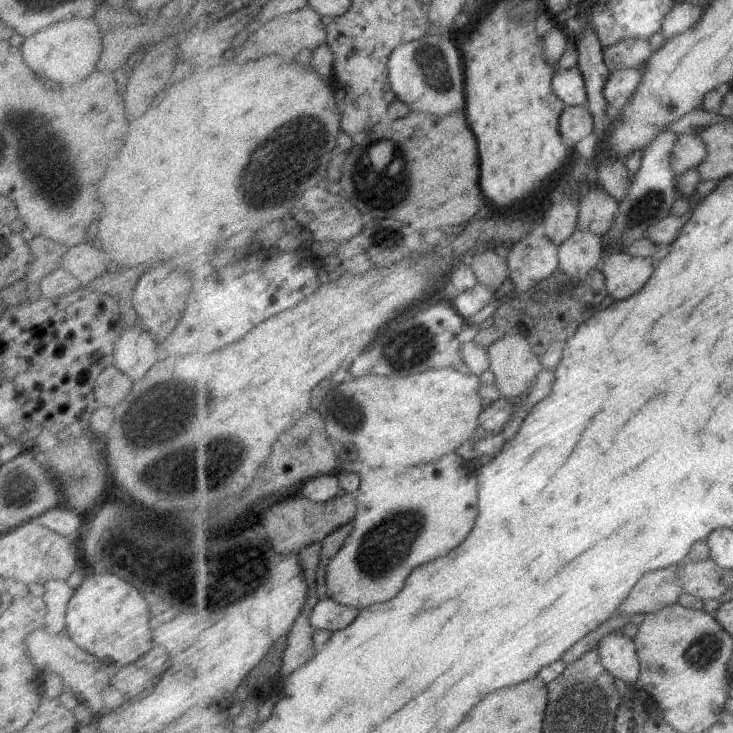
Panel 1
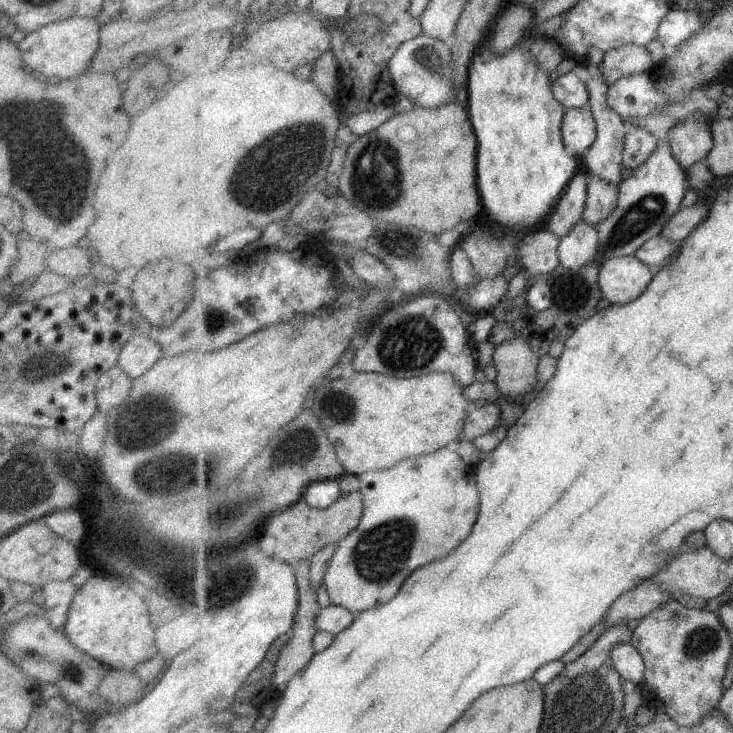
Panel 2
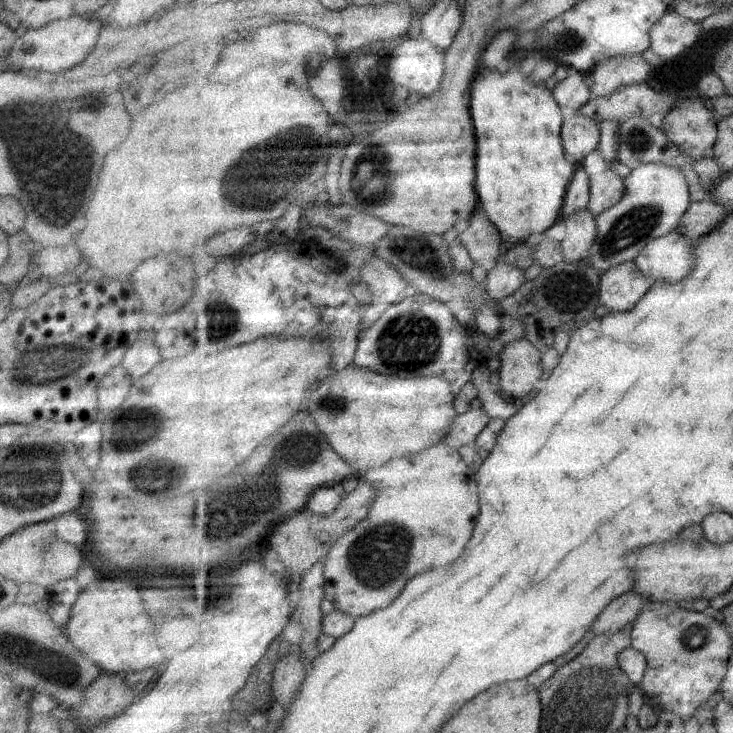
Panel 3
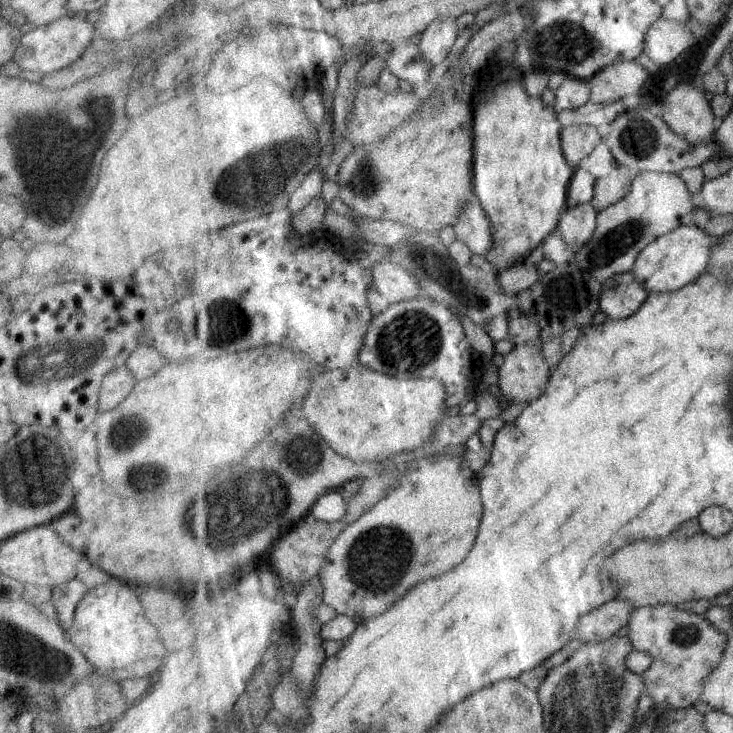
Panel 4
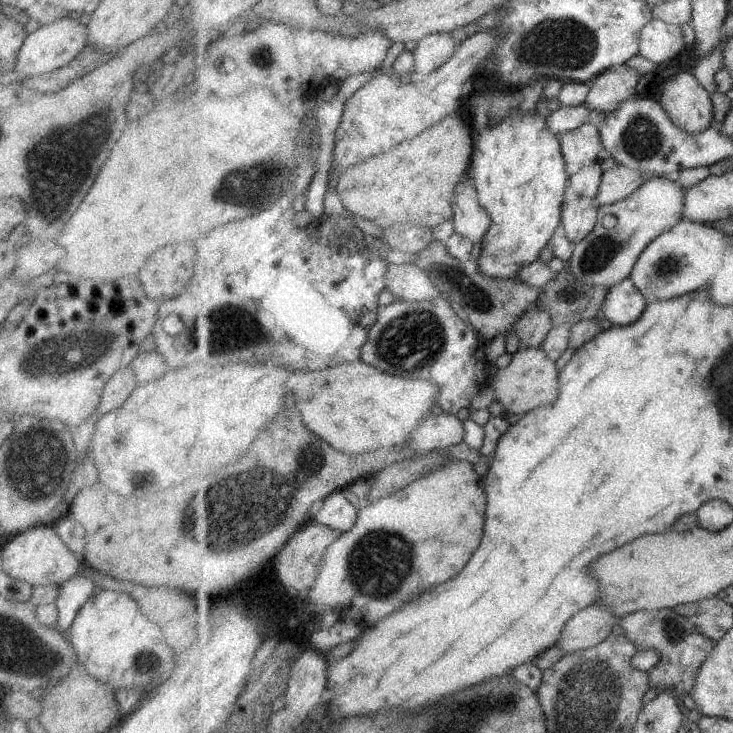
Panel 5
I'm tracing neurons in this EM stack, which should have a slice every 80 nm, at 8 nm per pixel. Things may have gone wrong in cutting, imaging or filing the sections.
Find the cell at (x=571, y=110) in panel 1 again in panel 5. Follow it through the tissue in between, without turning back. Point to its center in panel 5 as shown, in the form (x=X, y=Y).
(x=581, y=146)

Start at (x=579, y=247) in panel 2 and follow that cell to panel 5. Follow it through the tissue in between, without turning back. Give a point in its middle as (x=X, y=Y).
(x=579, y=216)

